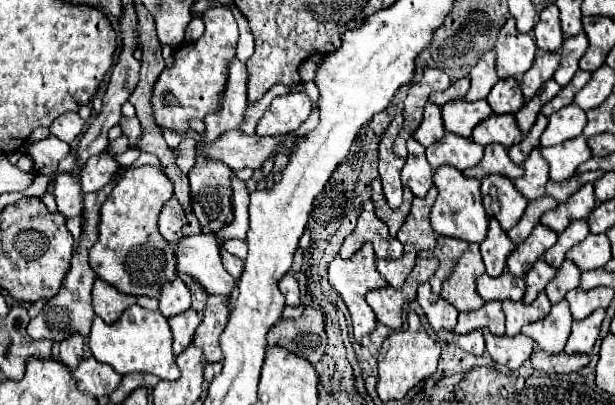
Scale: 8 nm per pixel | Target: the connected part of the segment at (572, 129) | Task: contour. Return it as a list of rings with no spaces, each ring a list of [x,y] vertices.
[[[570,103],[568,107],[554,111],[548,119],[550,119],[550,123],[540,137],[542,147],[550,147],[550,145],[558,145],[566,139],[574,139],[574,137],[582,135],[582,129],[586,127],[586,113],[576,103]]]

